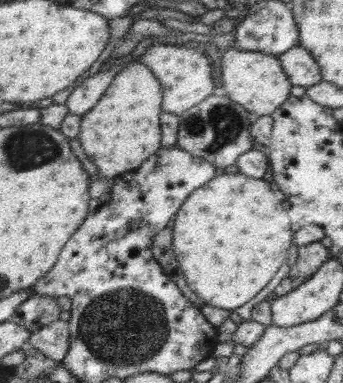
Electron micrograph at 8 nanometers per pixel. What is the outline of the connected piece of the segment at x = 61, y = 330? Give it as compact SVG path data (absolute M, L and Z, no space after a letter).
M58 319L31 333L28 344L54 361L62 361L68 352L70 331L68 322Z

